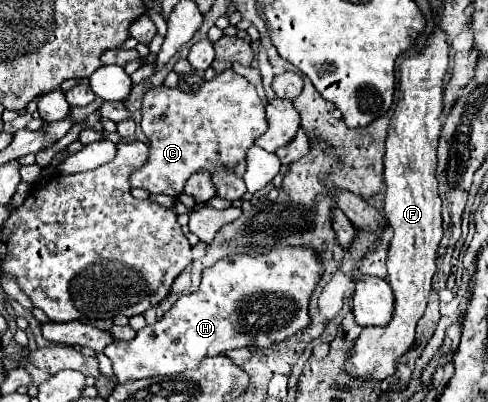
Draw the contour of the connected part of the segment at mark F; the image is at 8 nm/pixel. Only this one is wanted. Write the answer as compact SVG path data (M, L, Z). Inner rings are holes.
M441 29L429 37L427 47L401 63L399 103L391 117L385 153L385 217L393 229L393 241L387 253L389 285L395 295L395 313L387 327L365 327L355 341L345 373L361 381L383 381L397 371L401 355L409 351L415 341L417 321L425 313L431 279L435 273L437 247L443 235L441 227L441 197L437 193L437 141L441 135L441 99L443 75L447 73L447 41Z

